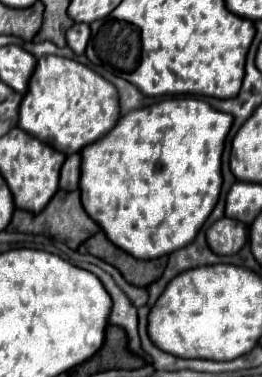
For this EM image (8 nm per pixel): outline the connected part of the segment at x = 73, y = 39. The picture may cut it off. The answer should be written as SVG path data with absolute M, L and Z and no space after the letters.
M75 23L69 31L67 31L67 45L77 53L81 55L87 47L87 41L89 41L89 25L85 23Z

